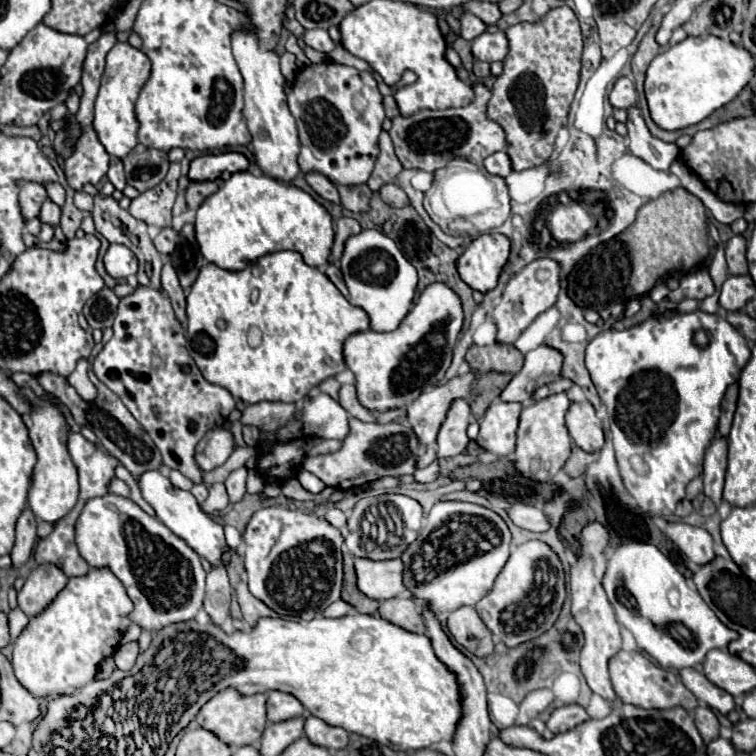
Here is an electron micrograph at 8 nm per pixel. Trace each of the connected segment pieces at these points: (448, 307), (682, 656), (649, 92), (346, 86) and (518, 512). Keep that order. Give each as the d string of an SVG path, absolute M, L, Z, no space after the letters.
M431 283L395 331L377 333L369 329L351 335L343 345L343 359L355 375L359 403L375 413L411 405L427 383L437 385L445 377L461 325L461 299L447 285Z
M629 541L619 545L607 561L605 575L601 585L607 593L611 607L615 609L617 621L629 629L637 641L637 645L649 653L663 669L685 669L703 663L705 655L711 649L725 649L731 639L735 639L735 631L725 627L719 617L703 603L701 595L687 583L687 579L677 571L669 557L665 557L655 545L651 543L637 543Z
M701 35L701 37L687 37L685 41L671 45L669 49L661 51L649 65L647 69L647 79L645 79L645 97L649 105L651 119L667 131L675 129L685 129L689 125L695 125L703 119L707 119L713 111L719 107L727 105L733 101L739 91L749 83L753 77L753 57L747 55L741 47L735 47L731 41L715 39L713 35Z
M323 61L323 63L311 65L299 71L287 99L289 99L289 109L293 117L297 119L297 129L299 129L299 141L301 141L299 167L301 171L303 173L317 171L335 185L367 183L373 171L373 165L375 165L375 155L379 153L379 131L381 131L381 121L385 119L383 95L379 93L373 73L357 71L355 67L339 65L333 61Z
M525 503L509 505L507 507L507 513L509 513L509 519L515 525L523 527L523 529L529 529L529 531L545 531L549 527L543 511L531 507L531 505L525 505Z

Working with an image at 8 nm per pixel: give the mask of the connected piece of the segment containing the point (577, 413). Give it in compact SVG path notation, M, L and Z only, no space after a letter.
M589 401L571 403L565 425L569 429L571 439L583 449L583 451L599 451L605 443L601 419L595 415L595 409Z

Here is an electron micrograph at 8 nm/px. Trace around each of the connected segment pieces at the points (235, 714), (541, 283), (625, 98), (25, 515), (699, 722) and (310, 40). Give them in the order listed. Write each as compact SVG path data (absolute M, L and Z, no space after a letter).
M221 691L217 693L211 701L207 701L201 711L195 717L195 723L201 729L211 731L213 735L217 735L223 743L231 745L231 747L243 747L243 745L257 745L259 735L263 733L263 727L267 723L267 713L265 713L265 695L251 695L251 697L243 697L237 691Z
M537 259L517 271L501 297L501 303L493 309L497 323L497 343L513 343L543 311L555 305L559 293L559 265L551 259Z
M619 77L611 89L609 101L613 107L619 107L619 109L627 109L631 107L631 103L637 103L637 91L633 81L629 77Z
M25 507L25 511L17 519L17 527L15 527L15 545L11 551L13 567L19 567L29 559L35 541L37 541L37 519L35 519L33 511L29 507Z
M697 707L695 709L695 725L697 725L705 743L719 737L719 721L709 707Z
M309 29L309 31L305 31L303 41L309 47L313 47L317 51L323 51L323 53L329 53L329 51L335 49L335 43L331 41L331 37L329 37L329 33L325 29Z

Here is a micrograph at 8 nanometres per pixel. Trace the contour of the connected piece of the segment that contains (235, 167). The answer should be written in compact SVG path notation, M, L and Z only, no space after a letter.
M208 153L195 157L189 165L191 181L227 181L233 173L245 171L249 161L241 153Z

